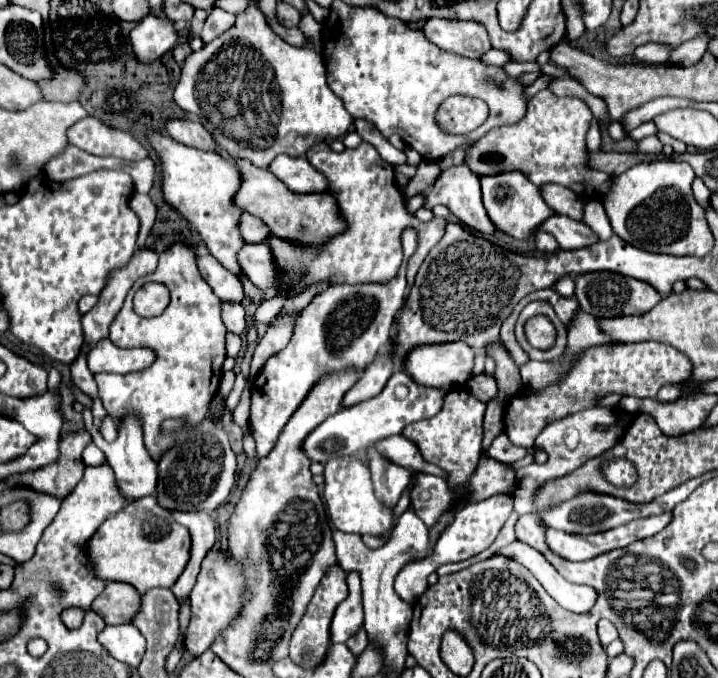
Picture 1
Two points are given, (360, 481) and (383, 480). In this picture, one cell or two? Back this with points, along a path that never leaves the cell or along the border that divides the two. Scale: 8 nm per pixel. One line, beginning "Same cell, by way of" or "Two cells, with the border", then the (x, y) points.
Two cells, with the border (367, 462), (369, 465), (369, 469), (371, 470), (371, 479), (373, 482), (373, 489), (376, 498), (385, 507), (393, 509)

